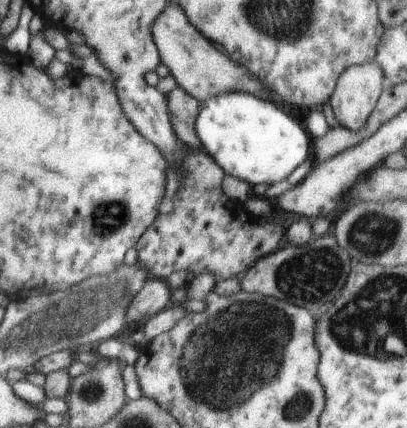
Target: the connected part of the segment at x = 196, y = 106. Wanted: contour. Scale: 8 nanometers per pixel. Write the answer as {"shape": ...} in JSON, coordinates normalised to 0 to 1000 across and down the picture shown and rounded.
{"shape":[[[447,201],[415,220],[415,250],[425,264],[425,297],[469,348],[501,348],[499,325],[484,311],[484,283],[499,241],[462,217]]]}

